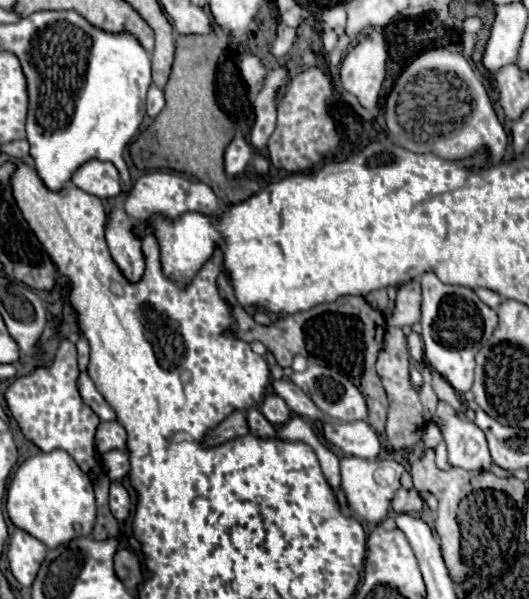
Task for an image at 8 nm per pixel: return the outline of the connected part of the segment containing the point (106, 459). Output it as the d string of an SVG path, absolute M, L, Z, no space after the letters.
M108 451L102 457L102 463L104 463L106 475L112 481L124 479L128 475L128 471L130 471L130 459L128 459L128 453L124 453L124 451Z

